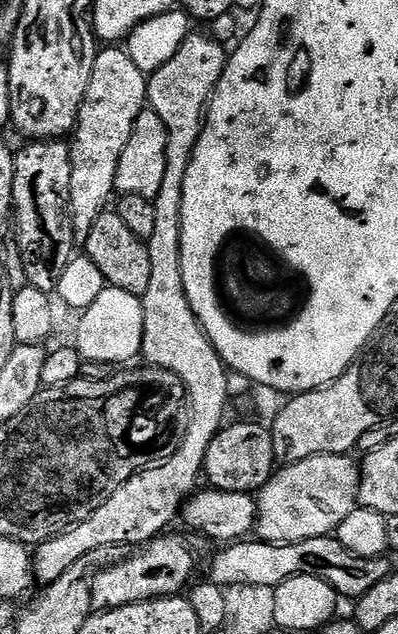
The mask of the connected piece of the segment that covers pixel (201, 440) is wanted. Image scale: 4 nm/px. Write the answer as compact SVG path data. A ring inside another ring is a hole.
M190 34L179 46L171 62L163 62L159 70L148 77L148 107L163 118L167 126L167 174L163 174L163 187L152 200L155 206L155 230L147 241L151 254L151 283L147 294L141 297L143 306L143 342L141 356L146 365L173 372L185 384L191 415L187 420L185 440L177 453L164 464L136 472L89 520L79 522L63 534L36 545L32 553L33 570L42 585L53 582L64 571L79 562L85 554L107 545L144 546L166 531L173 519L178 519L186 500L198 491L205 466L207 446L226 423L225 411L231 397L227 390L230 369L221 361L221 355L207 338L203 326L197 320L191 302L187 302L187 290L183 286L181 265L181 203L183 182L187 178L187 166L193 157L195 146L205 125L205 113L213 98L217 83L223 78L227 48L212 35Z

